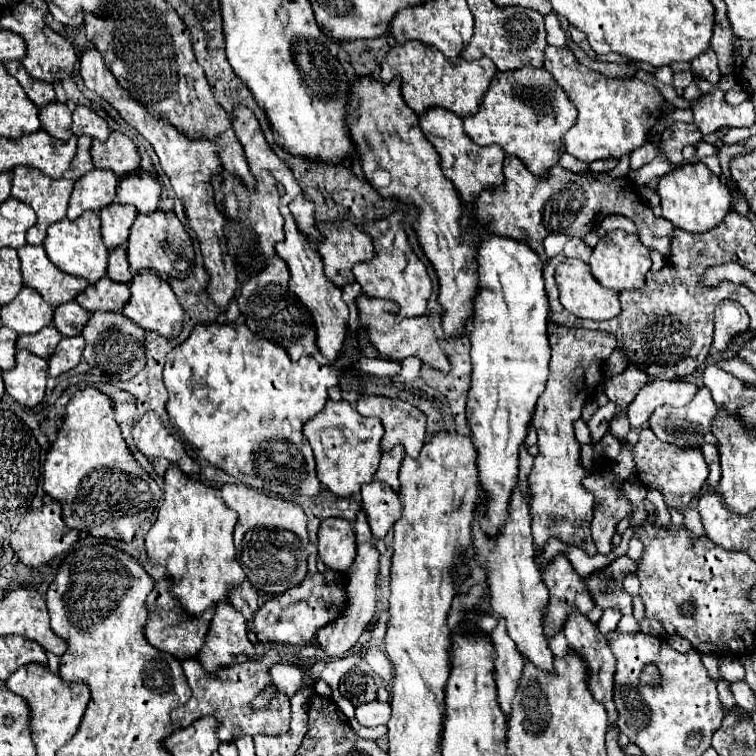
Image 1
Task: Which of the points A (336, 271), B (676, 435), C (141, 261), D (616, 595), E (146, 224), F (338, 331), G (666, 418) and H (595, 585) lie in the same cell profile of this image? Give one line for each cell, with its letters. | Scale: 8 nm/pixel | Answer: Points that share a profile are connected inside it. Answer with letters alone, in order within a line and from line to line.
A
B G
C E
D H
F

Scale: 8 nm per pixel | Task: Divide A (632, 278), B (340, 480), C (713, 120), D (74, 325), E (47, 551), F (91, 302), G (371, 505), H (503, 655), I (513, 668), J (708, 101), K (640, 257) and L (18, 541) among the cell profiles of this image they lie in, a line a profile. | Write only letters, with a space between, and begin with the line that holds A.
A K
B
C J
D
E L
F
G
H I

